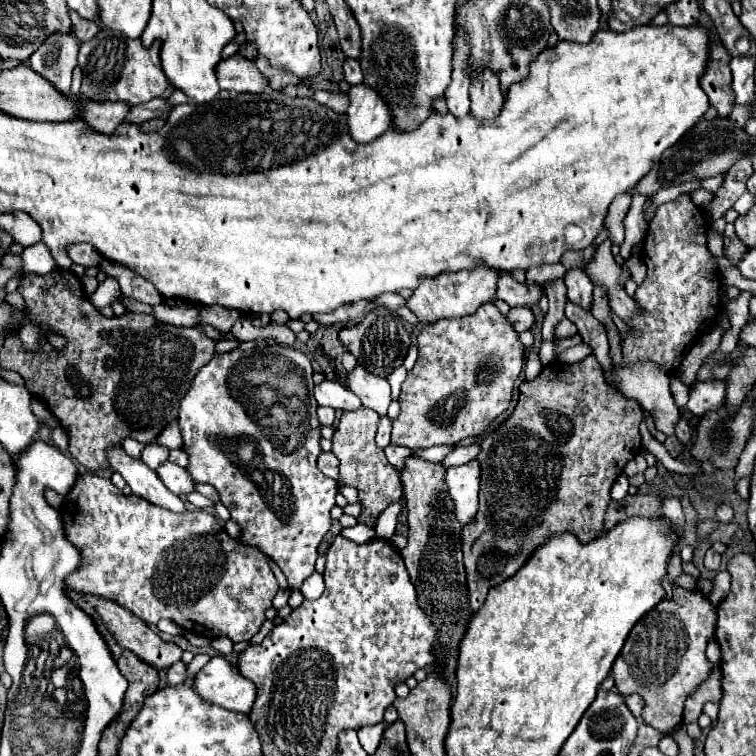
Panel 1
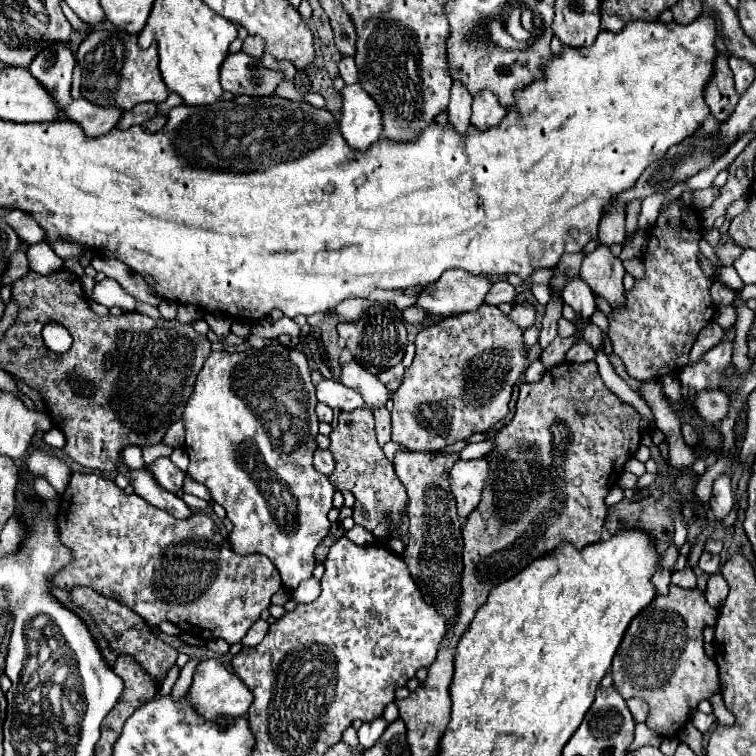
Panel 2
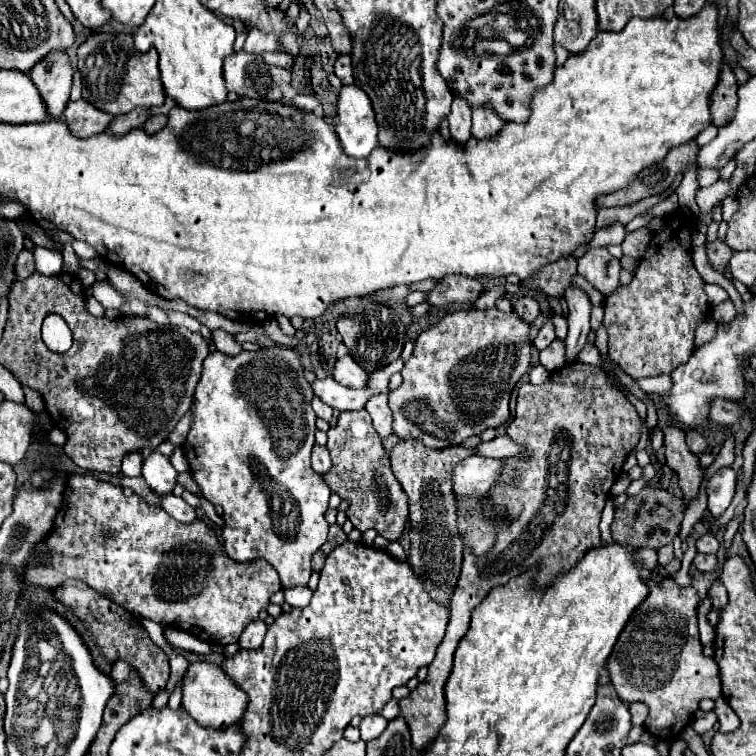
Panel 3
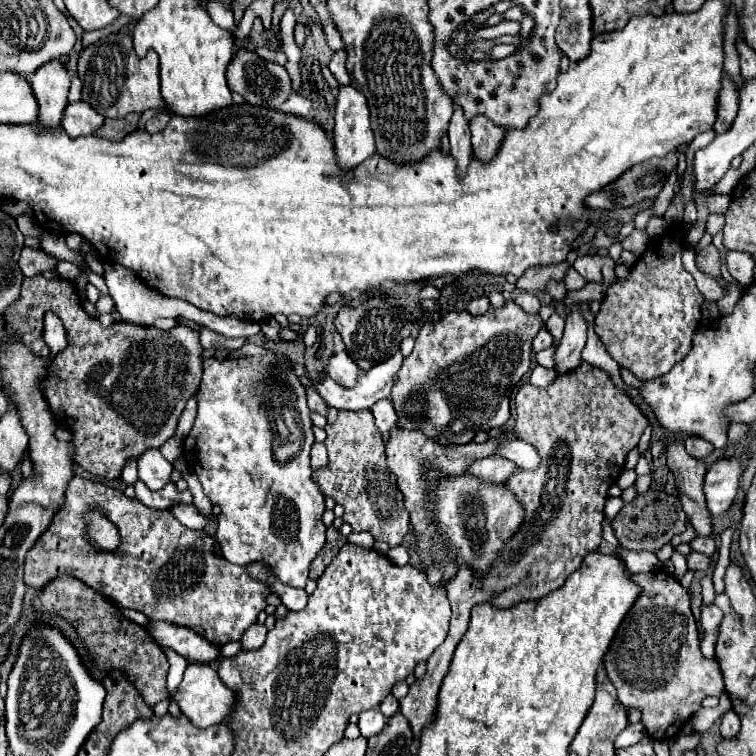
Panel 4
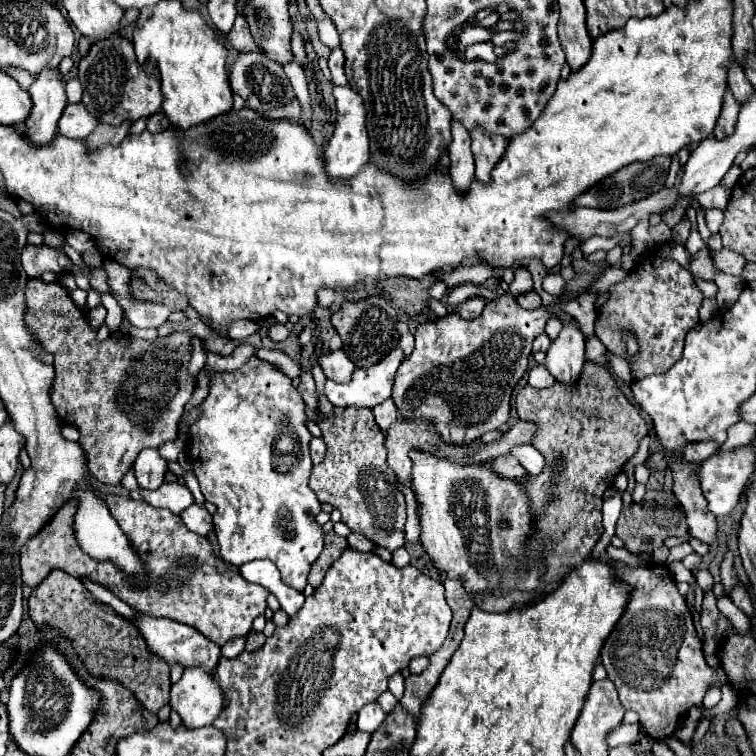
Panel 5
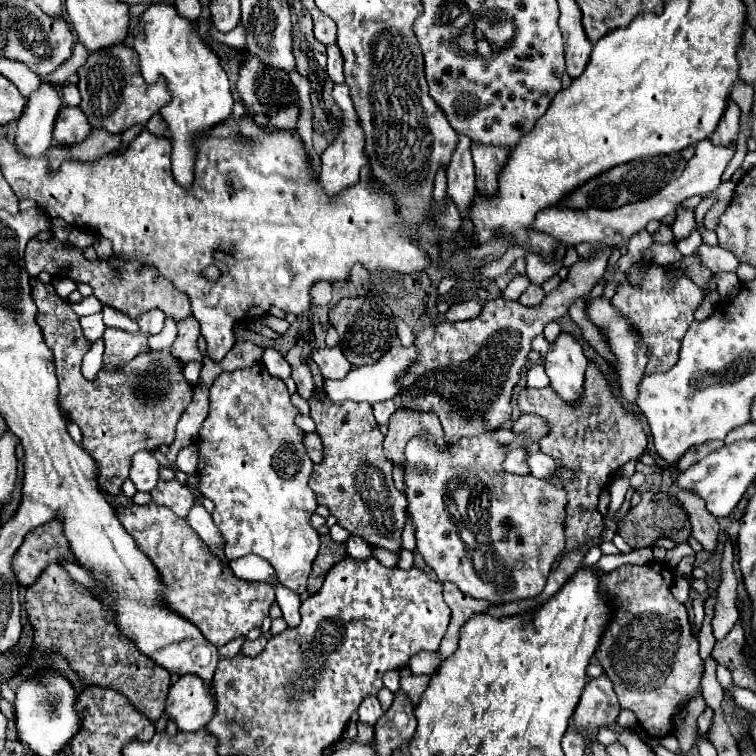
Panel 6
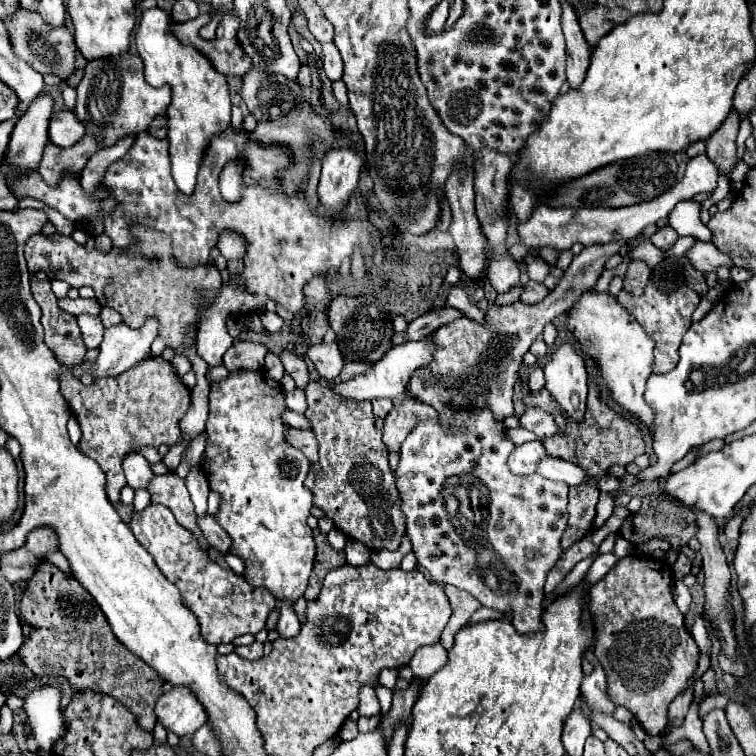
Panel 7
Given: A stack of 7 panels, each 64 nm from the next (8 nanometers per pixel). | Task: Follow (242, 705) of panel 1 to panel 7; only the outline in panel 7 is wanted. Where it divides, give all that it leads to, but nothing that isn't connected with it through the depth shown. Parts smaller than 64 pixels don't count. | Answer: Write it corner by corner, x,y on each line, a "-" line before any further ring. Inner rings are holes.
172,688
160,696
154,710
158,722
176,736
194,734
202,724
206,724
202,704
198,704
198,700
192,696
192,692
188,694
186,688

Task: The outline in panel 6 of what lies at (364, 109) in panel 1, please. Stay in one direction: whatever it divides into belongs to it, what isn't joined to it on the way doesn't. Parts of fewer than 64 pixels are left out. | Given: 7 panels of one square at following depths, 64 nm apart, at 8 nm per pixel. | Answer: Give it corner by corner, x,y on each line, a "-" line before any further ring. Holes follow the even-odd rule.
334,84
334,90
332,90
332,96
334,100
338,102
338,106
342,108
344,112
344,124
342,124
342,132
338,134
338,138
324,150
322,154
322,170
320,170
320,184
322,184
322,190
328,194
328,196
336,196
340,194
344,188
350,188
352,184
358,182
358,174
360,174
360,168
364,164
368,164
366,156
364,156
364,132
356,120
356,112
352,108
352,98
348,94
348,86
346,84

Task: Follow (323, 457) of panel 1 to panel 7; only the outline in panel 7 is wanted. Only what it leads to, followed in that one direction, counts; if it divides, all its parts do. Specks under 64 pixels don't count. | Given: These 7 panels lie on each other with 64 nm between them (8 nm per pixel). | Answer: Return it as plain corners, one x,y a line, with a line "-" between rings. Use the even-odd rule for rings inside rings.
286,428
284,438
288,444
298,448
310,462
318,460
318,448
316,448
316,438
312,436
310,430
298,430
298,428

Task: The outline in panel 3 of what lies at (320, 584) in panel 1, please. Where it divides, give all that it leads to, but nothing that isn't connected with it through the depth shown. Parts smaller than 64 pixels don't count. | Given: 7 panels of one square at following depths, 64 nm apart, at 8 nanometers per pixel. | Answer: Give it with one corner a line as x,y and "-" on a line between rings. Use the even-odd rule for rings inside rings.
306,586
282,588
282,592
284,592
286,604
290,604
292,608
304,608
304,606
308,606
308,602
310,602
310,598
312,598
312,590
308,590

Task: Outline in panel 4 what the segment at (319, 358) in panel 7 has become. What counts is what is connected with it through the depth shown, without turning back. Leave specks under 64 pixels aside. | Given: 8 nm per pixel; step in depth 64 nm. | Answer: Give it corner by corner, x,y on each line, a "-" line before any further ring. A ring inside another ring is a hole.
338,352
338,354
334,354
334,356
328,360
324,372
326,372
326,376
330,376
334,382
350,388
350,386
356,384
356,378
358,378
360,368
356,368
356,364
352,362
352,358
350,358
346,352

